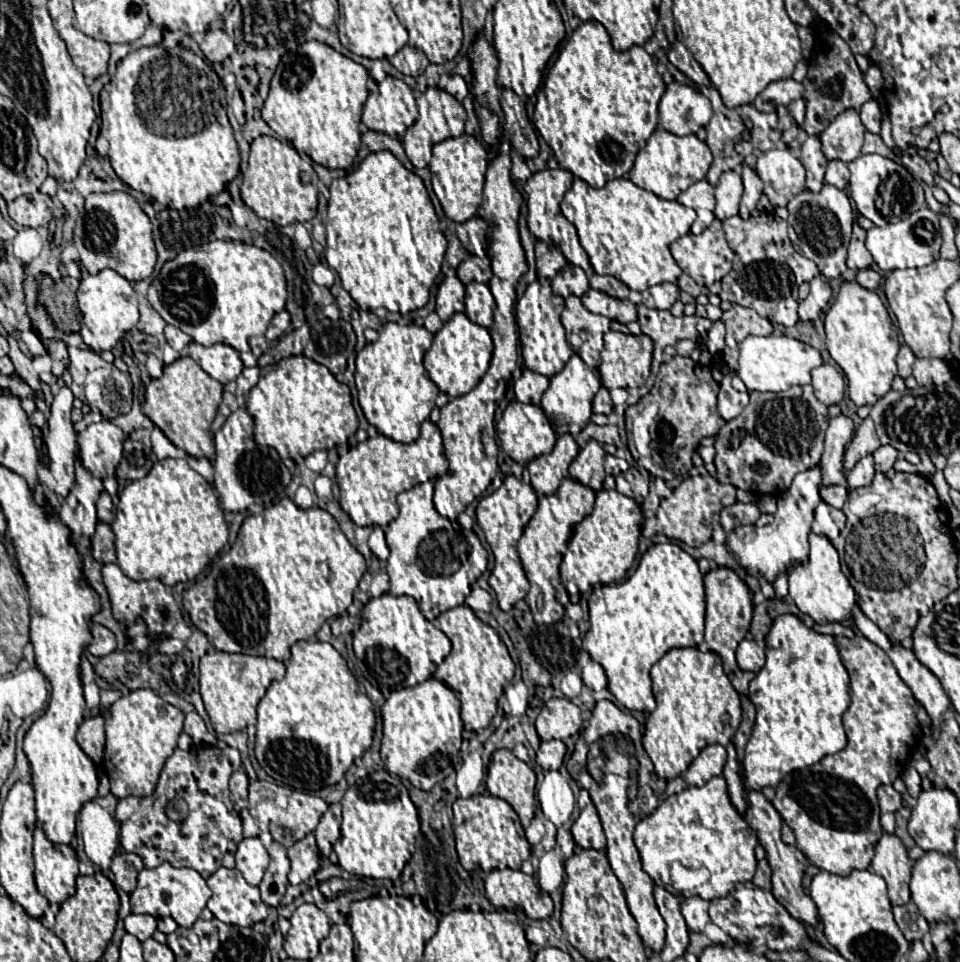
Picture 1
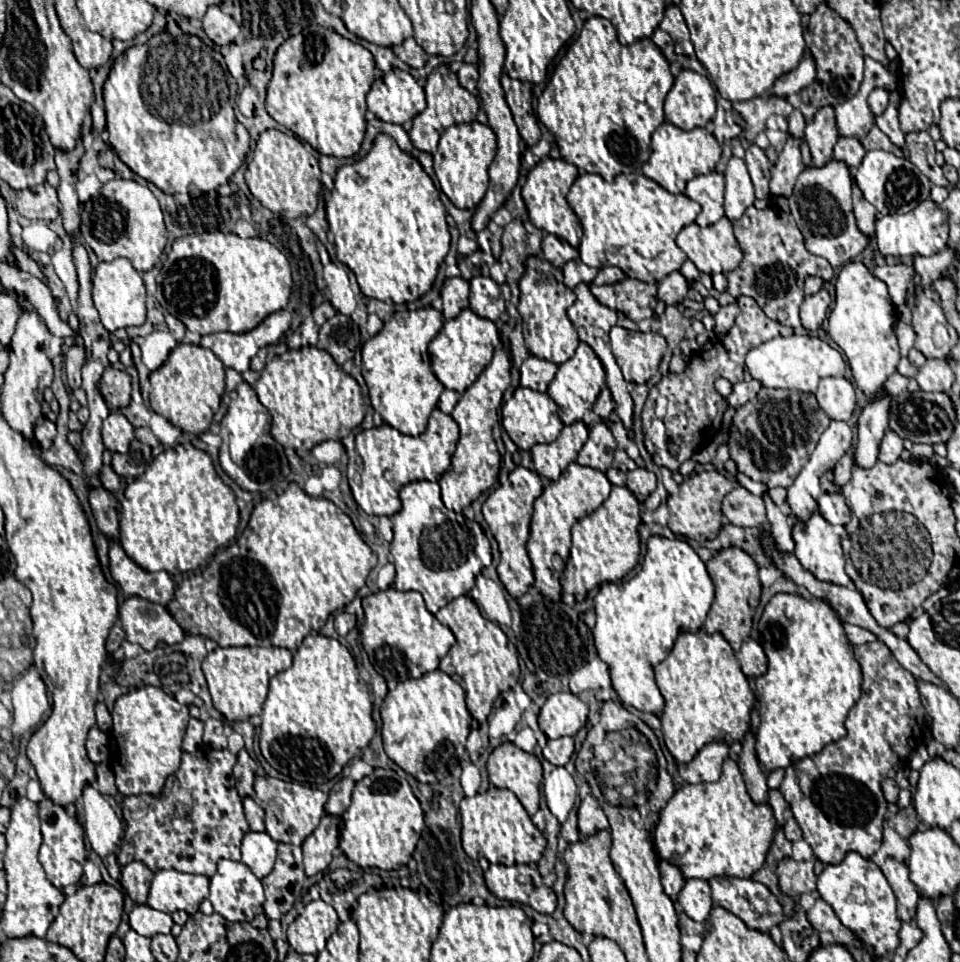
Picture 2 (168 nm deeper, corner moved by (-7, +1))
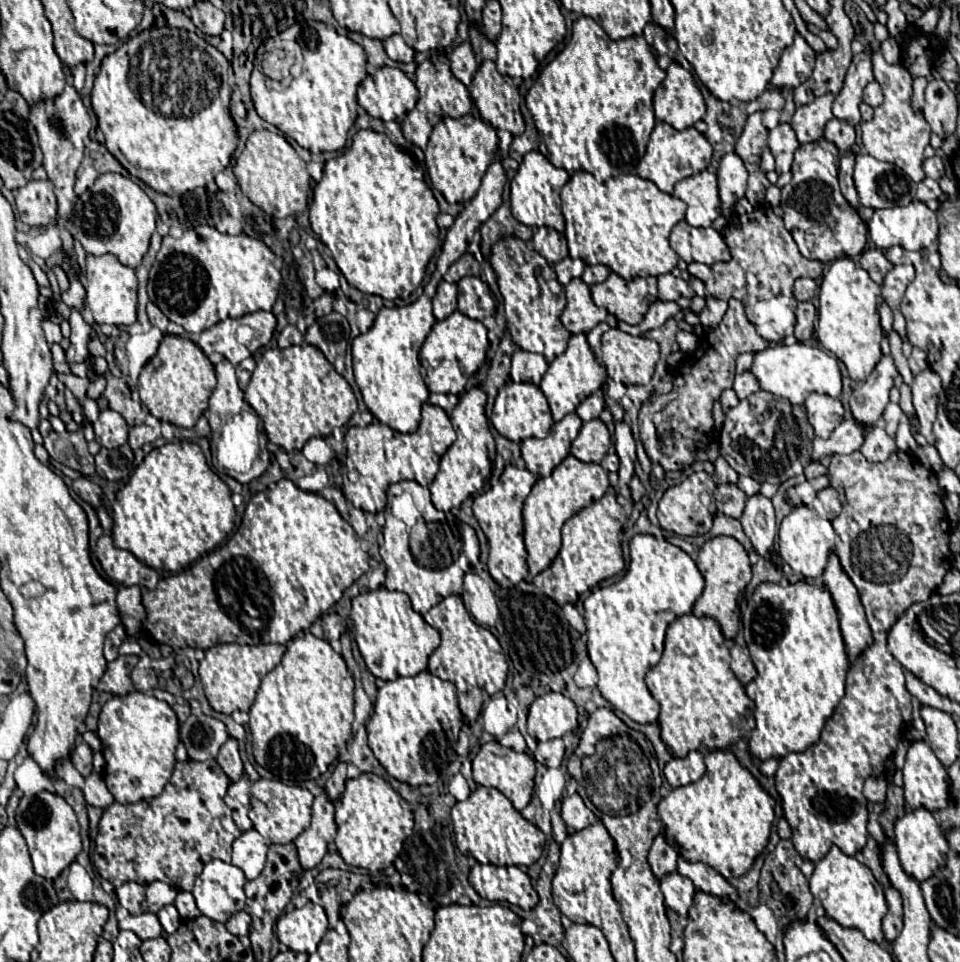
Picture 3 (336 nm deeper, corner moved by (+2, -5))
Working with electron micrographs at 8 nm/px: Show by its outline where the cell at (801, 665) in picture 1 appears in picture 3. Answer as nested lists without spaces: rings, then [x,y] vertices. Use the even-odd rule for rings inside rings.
[[[801,580],[787,586],[761,582],[747,600],[747,608],[743,612],[743,632],[751,660],[759,672],[759,676],[745,686],[747,696],[755,702],[757,720],[757,726],[749,738],[751,754],[759,760],[767,760],[771,756],[783,758],[789,752],[803,752],[817,742],[827,718],[845,696],[845,678],[849,670],[849,656],[839,630],[837,608],[827,586],[811,580]]]

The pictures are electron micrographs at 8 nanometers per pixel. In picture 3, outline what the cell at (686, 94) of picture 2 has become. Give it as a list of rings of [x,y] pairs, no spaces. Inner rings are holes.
[[[671,62],[665,80],[653,94],[655,118],[671,124],[677,130],[693,126],[705,114],[703,94],[689,70]]]

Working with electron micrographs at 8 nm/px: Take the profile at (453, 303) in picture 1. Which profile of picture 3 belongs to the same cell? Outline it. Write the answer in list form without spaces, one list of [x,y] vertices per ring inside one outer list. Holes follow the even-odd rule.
[[[441,280],[433,296],[433,316],[437,320],[443,320],[455,310],[457,310],[457,284],[449,284]]]

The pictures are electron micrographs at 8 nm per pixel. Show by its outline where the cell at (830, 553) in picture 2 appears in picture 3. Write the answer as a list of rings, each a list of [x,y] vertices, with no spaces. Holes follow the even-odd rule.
[[[795,506],[779,526],[779,554],[781,558],[805,578],[817,578],[827,566],[827,556],[835,546],[835,530],[829,520],[821,518],[811,506]]]

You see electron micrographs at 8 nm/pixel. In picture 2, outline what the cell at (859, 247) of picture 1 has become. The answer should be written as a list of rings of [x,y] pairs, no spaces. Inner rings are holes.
[[[854,184],[852,186],[852,196],[854,196],[854,216],[856,216],[856,222],[858,222],[858,230],[868,238],[872,240],[874,238],[874,222],[876,222],[876,214],[878,210],[864,200],[860,188]]]

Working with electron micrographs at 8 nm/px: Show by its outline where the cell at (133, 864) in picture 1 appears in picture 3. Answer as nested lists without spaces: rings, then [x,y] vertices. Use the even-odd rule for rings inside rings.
[[[125,882],[123,886],[115,888],[119,904],[129,912],[129,914],[143,914],[147,910],[145,904],[145,888],[137,882]]]

